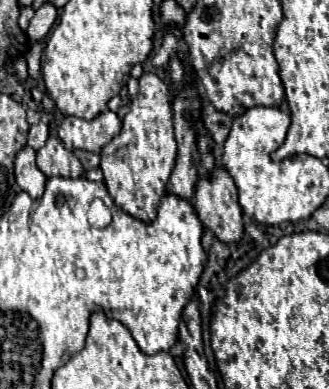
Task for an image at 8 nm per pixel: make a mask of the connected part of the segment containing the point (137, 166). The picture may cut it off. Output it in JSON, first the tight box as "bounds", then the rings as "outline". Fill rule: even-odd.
{"bounds":[101,72,177,222],"outline":[[[145,72],[139,78],[139,94],[131,102],[131,110],[123,118],[121,132],[103,146],[101,164],[105,186],[113,202],[127,214],[151,222],[157,216],[159,198],[167,190],[169,174],[175,166],[177,144],[173,136],[173,110],[171,92],[163,80]]]}

